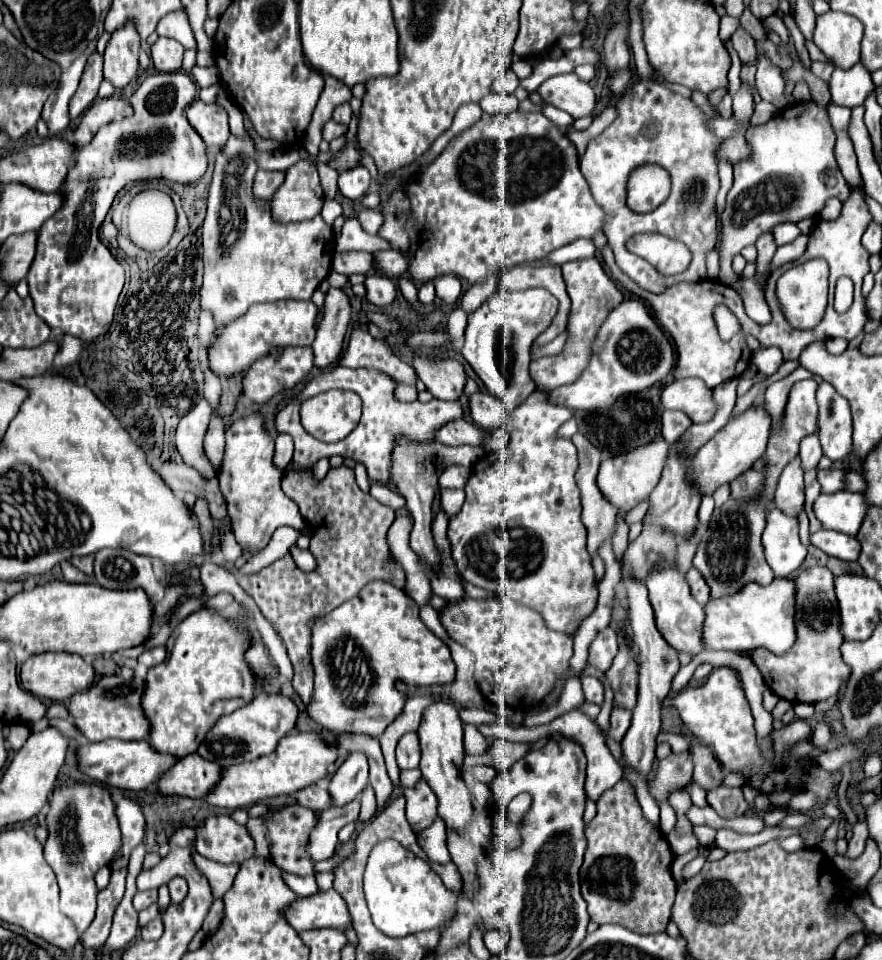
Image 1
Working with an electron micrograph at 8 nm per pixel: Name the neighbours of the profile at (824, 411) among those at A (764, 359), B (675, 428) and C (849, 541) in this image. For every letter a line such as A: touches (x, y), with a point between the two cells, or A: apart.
A: apart
B: apart
C: apart

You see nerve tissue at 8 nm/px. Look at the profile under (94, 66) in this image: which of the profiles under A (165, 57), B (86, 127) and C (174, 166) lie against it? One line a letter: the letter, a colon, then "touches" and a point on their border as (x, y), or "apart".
A: apart
B: touches (89, 106)
C: apart

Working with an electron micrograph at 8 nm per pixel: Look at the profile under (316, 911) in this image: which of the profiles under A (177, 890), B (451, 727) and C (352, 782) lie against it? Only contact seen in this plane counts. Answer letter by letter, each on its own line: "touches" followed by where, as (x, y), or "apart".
A: apart
B: apart
C: apart

